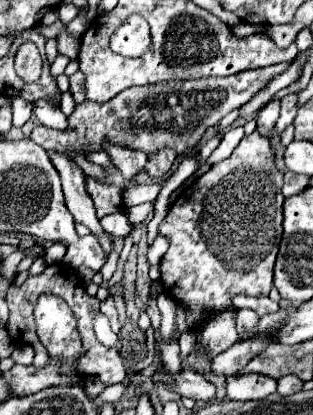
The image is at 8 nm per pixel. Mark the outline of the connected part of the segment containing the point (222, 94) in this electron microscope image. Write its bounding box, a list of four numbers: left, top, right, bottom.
[31,64,289,160]

